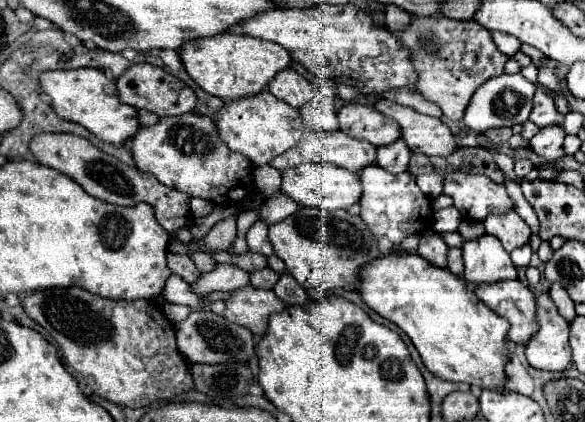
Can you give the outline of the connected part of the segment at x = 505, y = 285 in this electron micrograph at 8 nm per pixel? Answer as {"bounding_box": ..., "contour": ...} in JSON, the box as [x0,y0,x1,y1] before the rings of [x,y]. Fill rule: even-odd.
{"bounding_box":[475,280,537,342],"contour":[[[505,280],[475,286],[475,296],[497,316],[509,322],[507,340],[523,342],[537,330],[535,326],[535,294],[519,280]]]}

